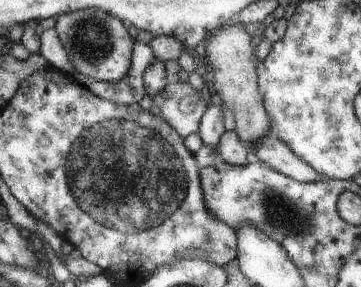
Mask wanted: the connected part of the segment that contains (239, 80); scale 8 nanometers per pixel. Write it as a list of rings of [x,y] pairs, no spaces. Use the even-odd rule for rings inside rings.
[[[232,21],[231,26],[211,36],[207,40],[205,50],[213,71],[213,88],[223,101],[223,106],[233,113],[234,132],[238,140],[247,148],[253,147],[261,138],[268,136],[269,122],[258,92],[257,61],[250,44],[250,36],[235,25],[236,23]]]

